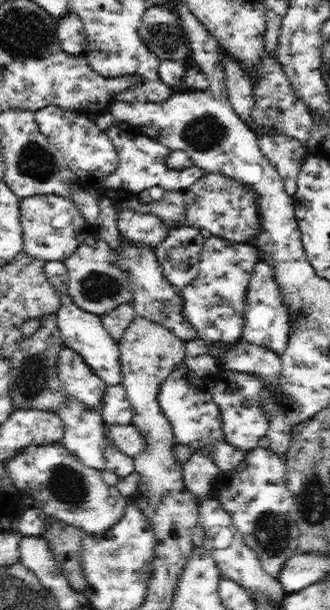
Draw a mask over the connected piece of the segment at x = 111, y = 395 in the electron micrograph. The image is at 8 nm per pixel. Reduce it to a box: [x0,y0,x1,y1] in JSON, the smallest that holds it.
[101,384,133,426]

